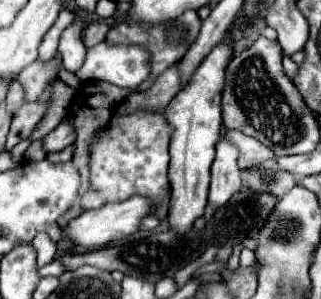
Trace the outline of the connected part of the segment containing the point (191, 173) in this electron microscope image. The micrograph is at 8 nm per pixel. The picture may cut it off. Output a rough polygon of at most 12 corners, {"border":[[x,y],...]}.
{"border":[[216,45],[166,107],[172,231],[204,215],[220,91]]}

